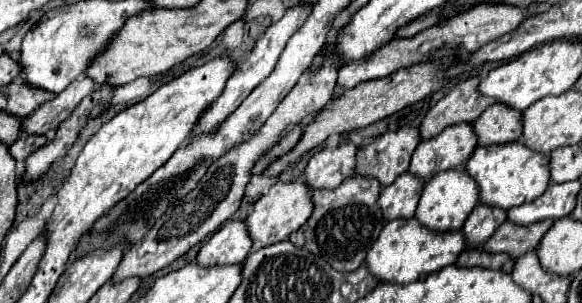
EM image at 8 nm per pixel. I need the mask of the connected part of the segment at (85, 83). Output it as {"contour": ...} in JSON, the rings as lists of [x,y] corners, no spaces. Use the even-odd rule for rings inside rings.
{"contour":[[[79,76],[73,80],[61,94],[57,94],[53,100],[41,104],[37,110],[33,110],[23,122],[21,132],[25,134],[47,134],[49,130],[57,130],[59,124],[69,118],[69,114],[75,110],[75,106],[93,92],[95,82],[87,76]]]}

